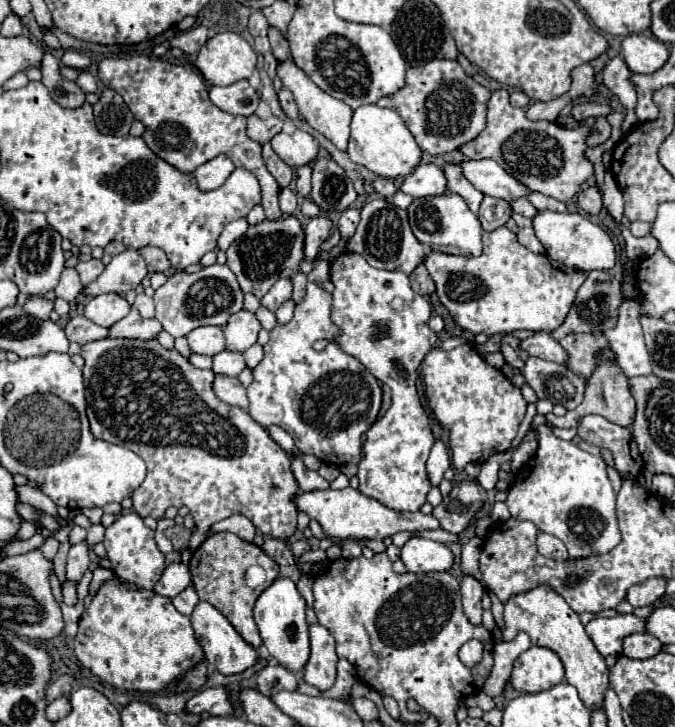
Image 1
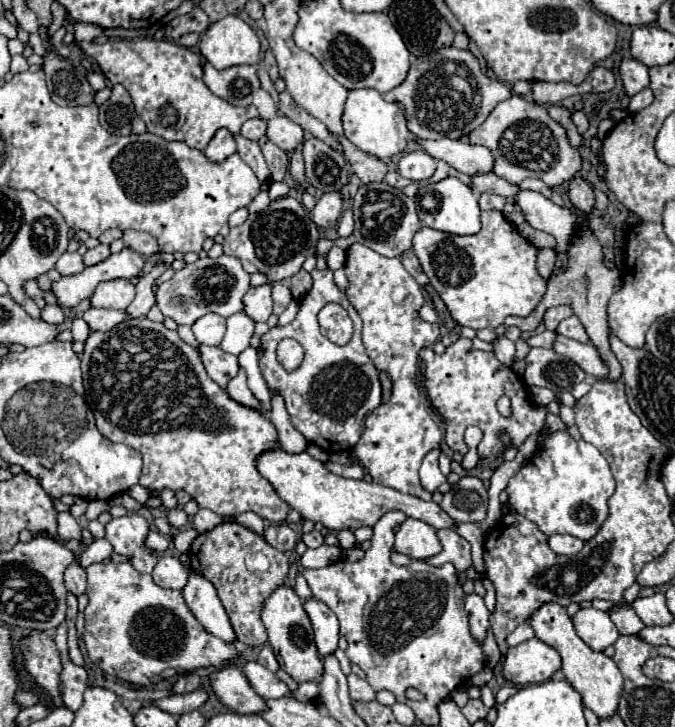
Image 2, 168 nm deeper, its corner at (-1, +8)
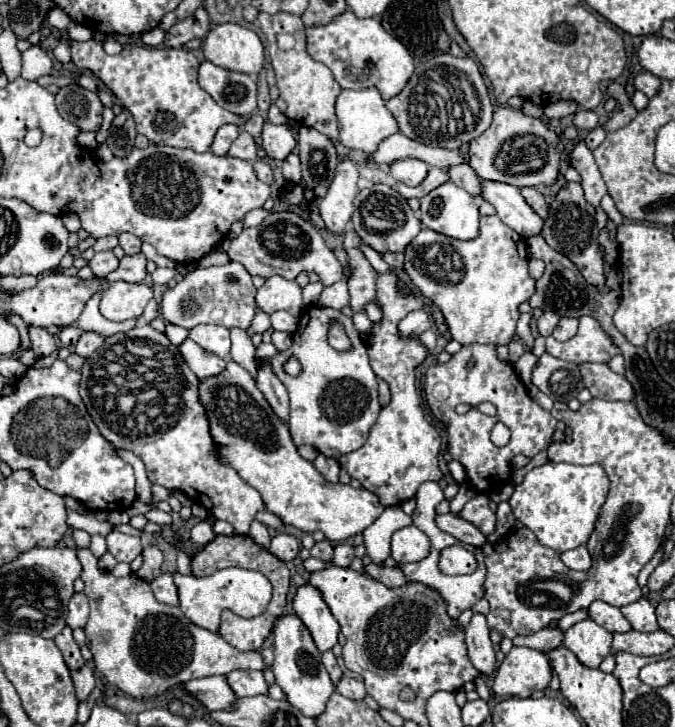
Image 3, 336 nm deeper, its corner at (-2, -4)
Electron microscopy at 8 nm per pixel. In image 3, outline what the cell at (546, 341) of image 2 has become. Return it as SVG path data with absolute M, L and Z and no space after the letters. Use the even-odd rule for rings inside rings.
M593 316L579 318L579 332L567 342L559 342L553 336L547 338L547 352L569 362L603 362L621 354L621 348L613 344L613 338L601 328Z

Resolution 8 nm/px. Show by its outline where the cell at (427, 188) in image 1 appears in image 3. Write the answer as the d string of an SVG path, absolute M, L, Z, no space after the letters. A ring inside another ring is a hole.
M403 158L403 160L395 160L389 172L397 182L403 182L407 186L417 186L427 176L429 166L419 158Z

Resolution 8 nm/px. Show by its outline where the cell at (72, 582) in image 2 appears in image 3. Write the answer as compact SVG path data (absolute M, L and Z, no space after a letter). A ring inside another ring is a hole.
M81 592L81 594L75 594L69 602L69 614L67 614L67 626L69 628L83 628L87 624L87 618L89 618L89 602L87 602L87 596Z

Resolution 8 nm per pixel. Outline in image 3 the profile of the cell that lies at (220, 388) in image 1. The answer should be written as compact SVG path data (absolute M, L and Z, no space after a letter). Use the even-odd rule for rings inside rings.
M189 338L183 340L177 348L179 348L185 364L195 372L197 378L215 376L217 372L221 372L221 368L225 368L225 360L221 360L219 356L213 356L211 352L203 350L199 344L195 344Z

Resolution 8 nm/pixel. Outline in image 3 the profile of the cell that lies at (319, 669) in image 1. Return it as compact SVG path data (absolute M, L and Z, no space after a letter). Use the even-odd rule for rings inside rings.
M305 584L297 588L293 598L293 612L311 632L311 638L321 652L331 650L337 644L339 622L333 618L329 606L315 586Z

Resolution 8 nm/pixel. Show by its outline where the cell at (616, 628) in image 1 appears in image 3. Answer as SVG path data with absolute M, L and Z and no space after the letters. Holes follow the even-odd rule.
M587 618L565 632L563 646L569 648L583 666L599 668L601 660L611 652L611 640L611 632Z

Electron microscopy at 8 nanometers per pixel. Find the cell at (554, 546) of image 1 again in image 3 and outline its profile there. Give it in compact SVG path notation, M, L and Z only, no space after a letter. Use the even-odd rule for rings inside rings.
M577 546L573 550L567 550L561 554L561 560L571 570L589 570L591 568L591 554L587 552L587 546Z

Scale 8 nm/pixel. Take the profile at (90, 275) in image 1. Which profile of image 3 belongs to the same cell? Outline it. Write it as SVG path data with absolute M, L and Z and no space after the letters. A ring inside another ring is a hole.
M107 250L107 252L97 252L95 258L89 262L89 266L95 276L107 276L119 266L119 260L111 250Z

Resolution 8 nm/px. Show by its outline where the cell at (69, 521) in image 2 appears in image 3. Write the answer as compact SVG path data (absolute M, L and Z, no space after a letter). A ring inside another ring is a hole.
M89 548L79 550L79 560L83 564L81 580L85 582L85 596L89 598L91 616L85 626L87 634L87 646L93 652L95 668L109 680L109 684L115 684L119 690L133 698L151 698L157 694L163 694L167 688L181 684L185 680L203 678L203 676L215 676L215 674L229 674L237 668L243 670L265 670L263 654L253 652L241 652L227 644L217 632L205 630L195 626L191 620L185 618L185 614L177 606L167 606L155 600L149 582L137 578L135 574L125 578L115 578L109 572L103 572L97 564L97 558L91 554Z

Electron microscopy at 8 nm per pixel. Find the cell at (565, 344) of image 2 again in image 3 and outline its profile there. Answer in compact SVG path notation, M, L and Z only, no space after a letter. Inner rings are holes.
M579 364L583 384L593 394L593 398L603 400L625 400L631 402L635 398L631 382L615 374L607 364Z

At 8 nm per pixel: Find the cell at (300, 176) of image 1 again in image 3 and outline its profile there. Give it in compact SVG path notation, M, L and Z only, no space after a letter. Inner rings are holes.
M291 152L283 160L283 176L289 182L301 182L301 166L299 166L299 154L297 152Z

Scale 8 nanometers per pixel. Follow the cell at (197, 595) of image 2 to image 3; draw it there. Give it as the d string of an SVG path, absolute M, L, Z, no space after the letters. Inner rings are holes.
M223 568L209 576L197 578L193 574L185 576L179 572L173 572L173 580L179 592L179 606L183 614L197 626L215 630L219 628L219 616L227 608L237 616L243 618L255 618L261 612L265 612L269 600L271 600L271 582L257 570L245 570L245 568Z

